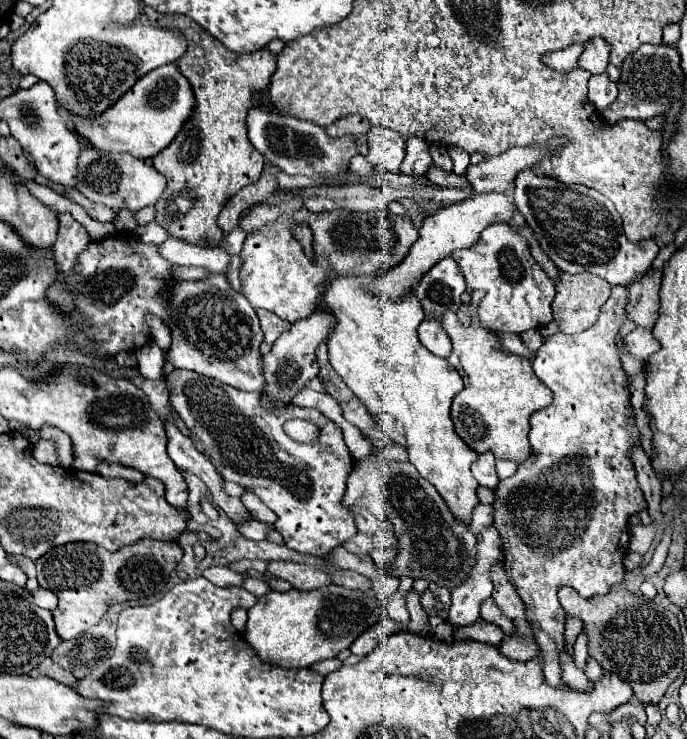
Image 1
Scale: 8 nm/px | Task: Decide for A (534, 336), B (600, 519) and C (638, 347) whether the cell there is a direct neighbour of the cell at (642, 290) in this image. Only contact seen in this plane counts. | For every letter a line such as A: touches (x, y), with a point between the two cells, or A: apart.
A: apart
B: touches (625, 304)
C: touches (643, 328)

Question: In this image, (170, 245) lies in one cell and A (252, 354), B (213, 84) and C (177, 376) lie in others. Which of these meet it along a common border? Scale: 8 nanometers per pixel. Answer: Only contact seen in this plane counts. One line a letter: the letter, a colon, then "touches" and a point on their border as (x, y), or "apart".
A: touches (219, 275)
B: touches (183, 240)
C: apart

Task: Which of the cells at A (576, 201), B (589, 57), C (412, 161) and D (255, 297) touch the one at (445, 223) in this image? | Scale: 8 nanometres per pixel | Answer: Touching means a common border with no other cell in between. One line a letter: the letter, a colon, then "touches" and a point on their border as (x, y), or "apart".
A: touches (513, 201)
B: apart
C: apart
D: touches (408, 251)

